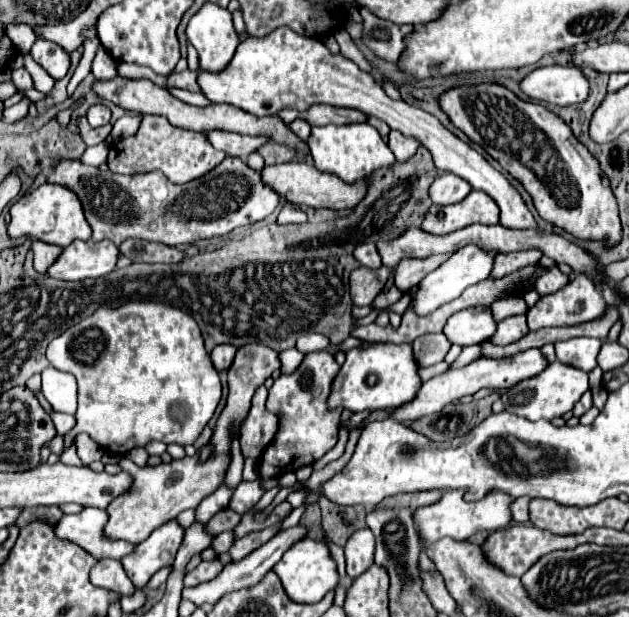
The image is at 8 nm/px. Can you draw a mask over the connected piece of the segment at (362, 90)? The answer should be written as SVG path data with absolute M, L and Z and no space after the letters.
M285 27L275 29L265 37L247 37L239 43L231 63L221 73L199 71L197 81L209 101L235 105L257 117L277 115L283 109L305 111L319 103L333 107L351 107L379 117L391 129L397 129L403 135L413 137L425 145L431 151L437 169L451 171L465 179L473 189L485 191L499 205L503 227L539 229L535 217L527 209L517 189L511 187L511 183L497 169L493 169L481 153L445 129L431 113L419 107L411 107L405 101L393 101L387 97L383 87L375 83L369 73L359 69L357 63L343 57L341 53L331 53L317 37L305 37Z

